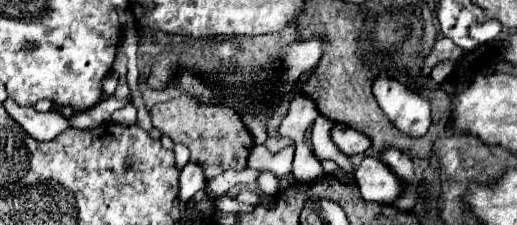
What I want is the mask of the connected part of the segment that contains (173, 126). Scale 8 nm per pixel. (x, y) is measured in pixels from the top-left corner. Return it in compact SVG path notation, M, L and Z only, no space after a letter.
M180 92L174 100L156 104L152 110L152 124L162 134L172 138L176 144L184 144L190 150L190 160L196 162L208 180L226 170L244 170L246 160L254 148L252 134L246 130L244 122L234 108L226 104L200 104L190 94Z

